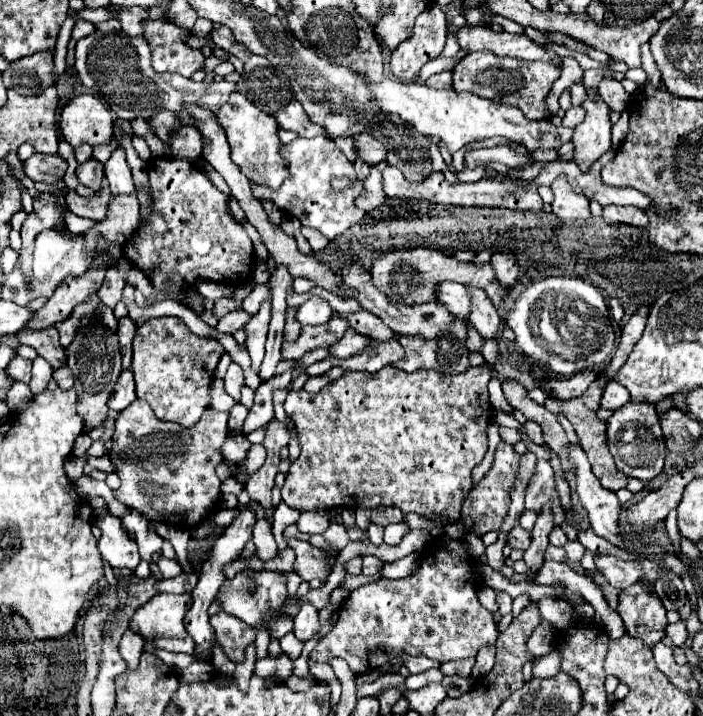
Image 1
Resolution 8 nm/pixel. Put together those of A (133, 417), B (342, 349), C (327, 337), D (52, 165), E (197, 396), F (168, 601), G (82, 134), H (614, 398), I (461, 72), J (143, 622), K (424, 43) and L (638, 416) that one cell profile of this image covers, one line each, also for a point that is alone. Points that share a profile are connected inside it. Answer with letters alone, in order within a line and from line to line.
A
B
C
D
E
F J
G
H
I
K
L

